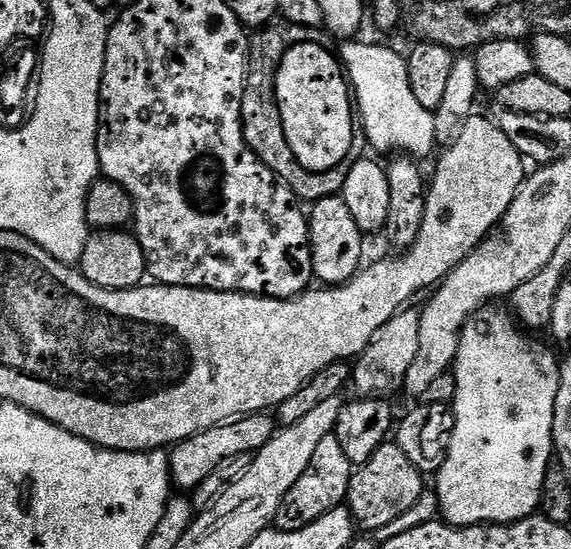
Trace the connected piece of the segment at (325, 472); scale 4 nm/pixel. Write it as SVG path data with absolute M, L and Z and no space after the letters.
M336 434L323 437L323 442L315 449L311 456L311 465L307 465L303 477L299 477L299 481L291 485L287 497L283 497L277 510L276 530L303 529L303 525L311 525L311 521L323 517L323 513L342 506L348 500L349 482L354 470L355 465L347 461L347 453L343 453L343 445L339 445Z

